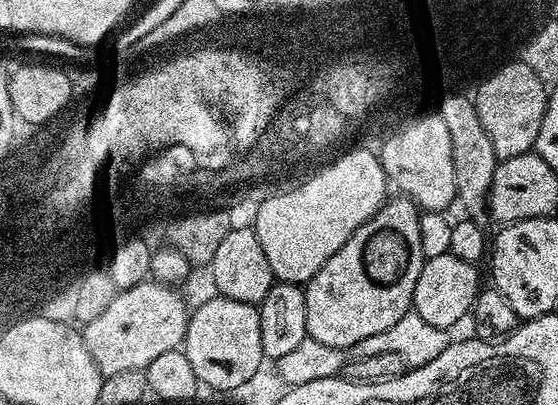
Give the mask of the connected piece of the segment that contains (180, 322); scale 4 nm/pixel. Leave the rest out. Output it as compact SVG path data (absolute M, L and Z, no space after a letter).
M138 282L133 288L118 291L113 304L109 304L97 320L82 327L83 343L89 348L89 356L93 356L93 364L97 364L100 374L146 371L157 356L182 347L183 337L187 334L189 306L183 303L179 292L164 282Z

